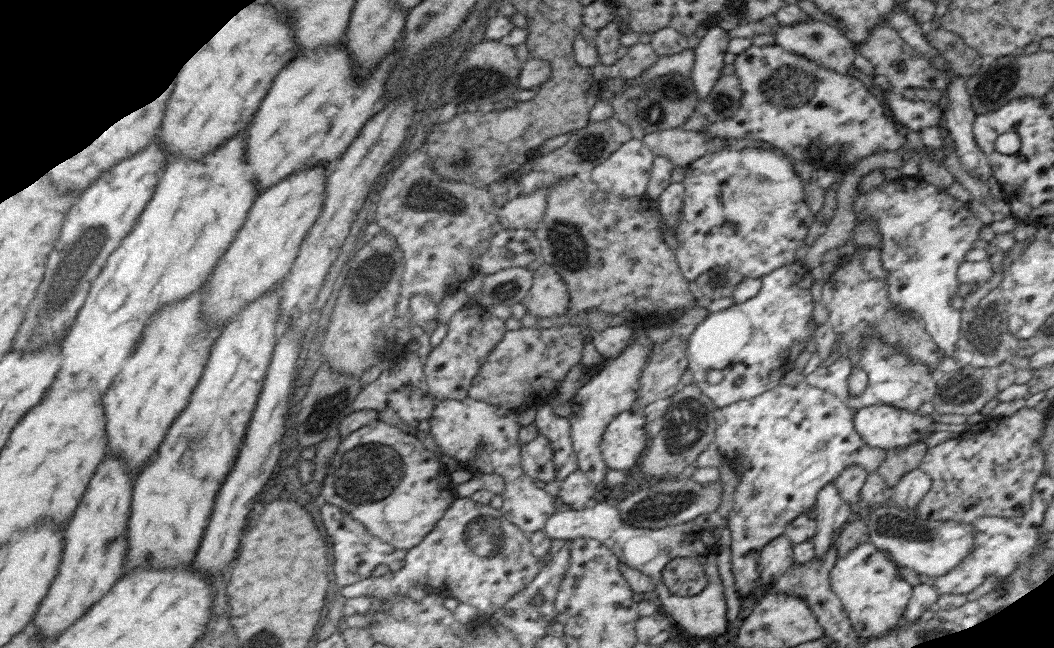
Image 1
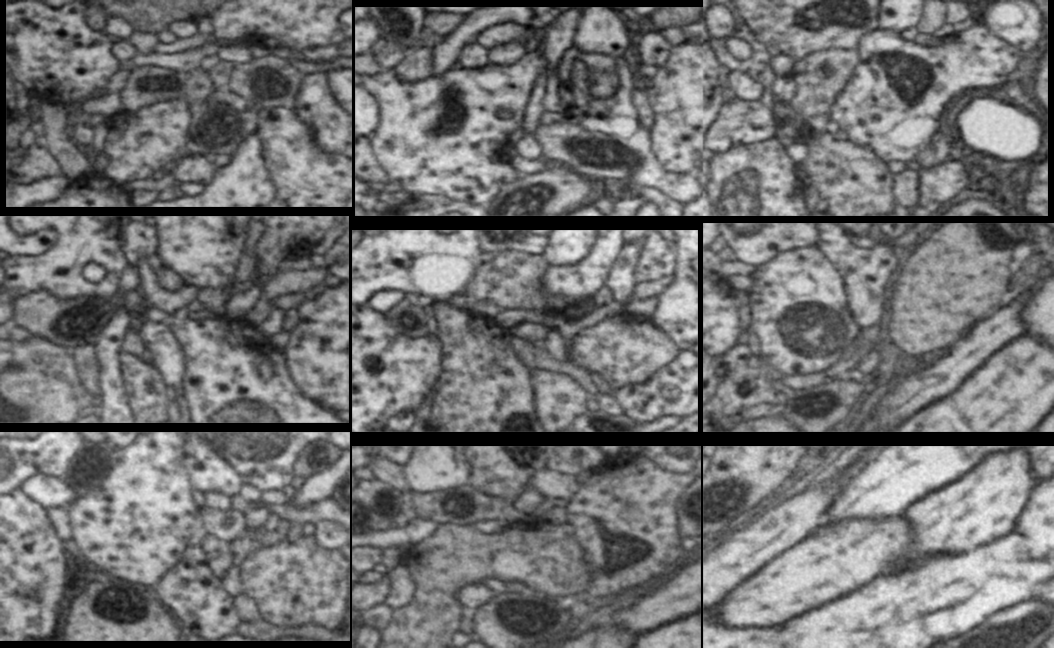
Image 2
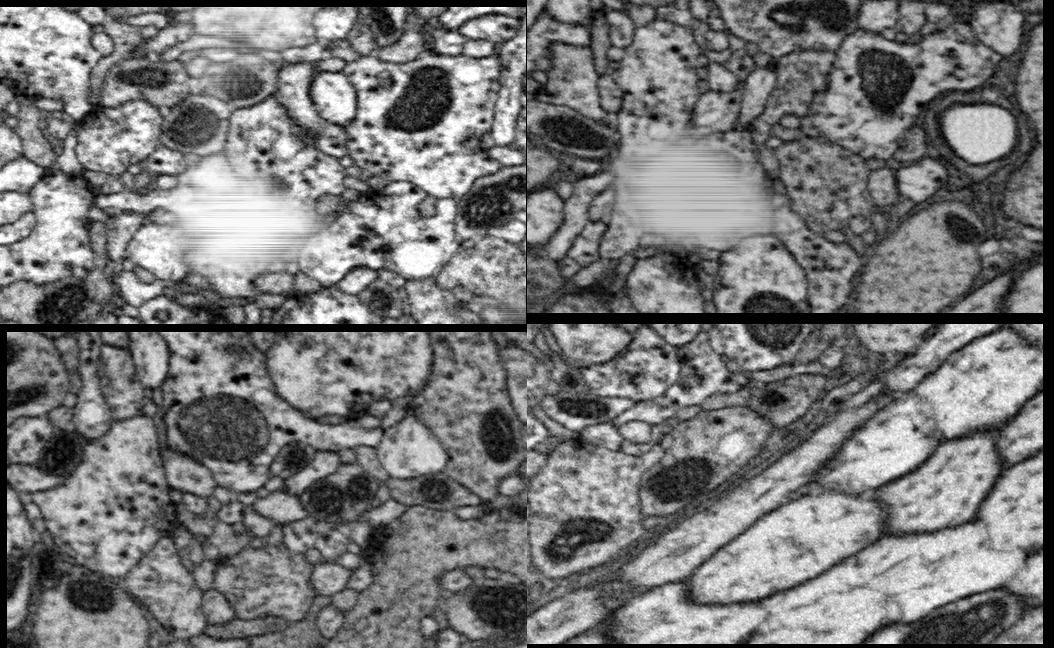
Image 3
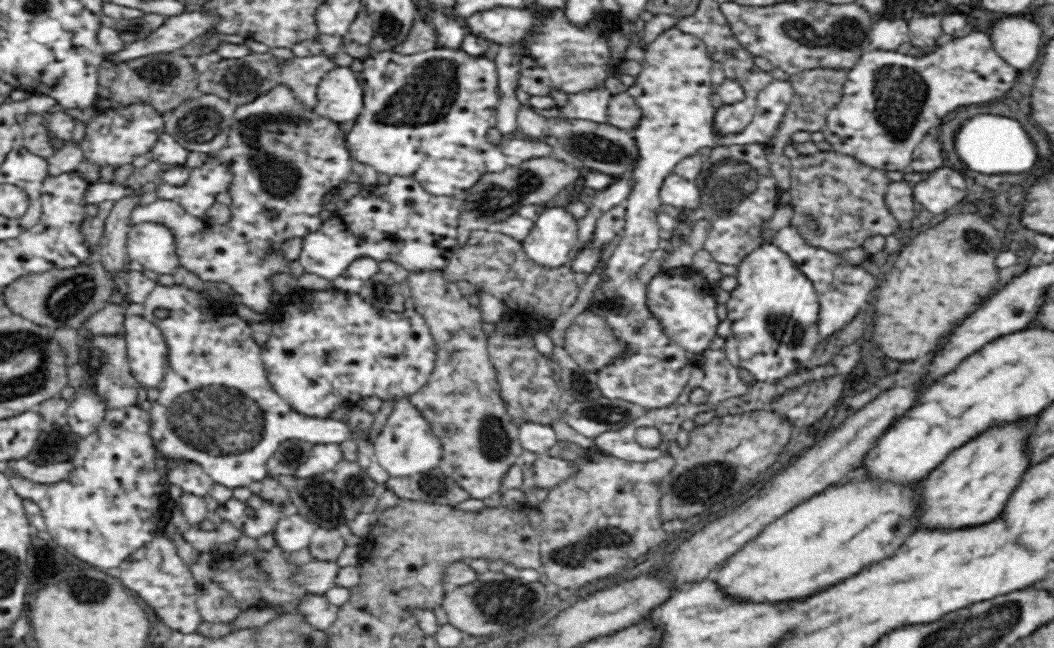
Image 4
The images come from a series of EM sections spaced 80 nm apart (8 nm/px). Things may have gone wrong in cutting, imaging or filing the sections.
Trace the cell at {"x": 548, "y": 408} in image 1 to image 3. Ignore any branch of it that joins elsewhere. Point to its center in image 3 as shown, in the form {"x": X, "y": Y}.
{"x": 586, "y": 249}

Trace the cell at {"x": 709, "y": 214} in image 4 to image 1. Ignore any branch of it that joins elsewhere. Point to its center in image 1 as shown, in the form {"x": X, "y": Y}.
{"x": 473, "y": 554}

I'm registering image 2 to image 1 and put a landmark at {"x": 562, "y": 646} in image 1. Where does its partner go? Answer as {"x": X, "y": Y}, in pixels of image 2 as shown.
{"x": 728, "y": 74}

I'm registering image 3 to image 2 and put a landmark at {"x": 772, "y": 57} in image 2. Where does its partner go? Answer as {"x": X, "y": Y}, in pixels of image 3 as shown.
{"x": 748, "y": 49}

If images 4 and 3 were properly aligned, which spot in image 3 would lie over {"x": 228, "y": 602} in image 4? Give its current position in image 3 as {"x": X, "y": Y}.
{"x": 235, "y": 610}

